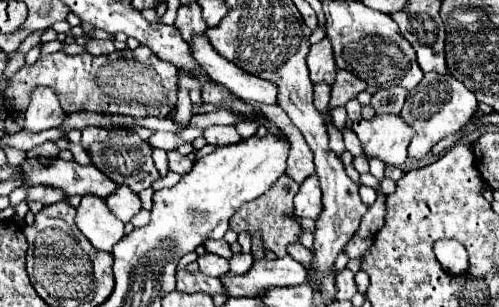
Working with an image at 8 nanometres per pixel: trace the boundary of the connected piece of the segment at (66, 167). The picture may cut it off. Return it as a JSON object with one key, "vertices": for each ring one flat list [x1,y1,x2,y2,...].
{"vertices":[[30,159,30,179,24,185,52,185,64,189,68,195,96,193,100,197,110,197,116,191,116,183,108,179,94,165,78,165,72,161,54,159,50,167,42,167,36,159]]}

